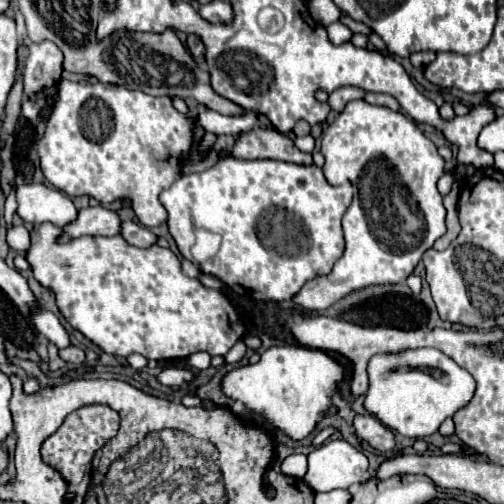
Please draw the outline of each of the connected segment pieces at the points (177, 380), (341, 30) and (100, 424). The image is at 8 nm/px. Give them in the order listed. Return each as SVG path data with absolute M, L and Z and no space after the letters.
M170 366L170 368L164 368L164 370L156 376L156 380L158 380L160 384L164 384L164 386L180 386L180 384L184 384L184 382L192 382L192 380L194 380L194 372L190 372L190 370L180 370L180 368Z
M332 22L330 26L326 26L326 30L328 30L328 38L330 38L334 44L348 42L348 40L350 40L350 36L352 36L350 28L346 28L346 26L344 26L344 24L340 24L340 22Z
M84 406L66 416L64 424L42 444L42 458L46 464L62 472L62 476L74 486L80 484L96 450L100 450L110 438L116 436L120 424L118 412L108 406Z

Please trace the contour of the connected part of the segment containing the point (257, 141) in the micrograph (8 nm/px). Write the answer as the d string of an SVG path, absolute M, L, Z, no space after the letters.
M256 128L250 132L242 132L236 138L232 148L234 158L242 160L256 160L256 158L272 158L272 160L286 160L294 164L312 164L312 156L300 152L294 142L282 136L276 130Z

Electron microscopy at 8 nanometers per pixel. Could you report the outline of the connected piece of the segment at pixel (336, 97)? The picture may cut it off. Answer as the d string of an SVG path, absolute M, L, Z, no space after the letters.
M344 86L344 88L338 88L334 90L330 96L328 96L328 104L334 112L342 112L344 106L352 100L360 100L364 96L364 90L360 88L352 88L352 86Z

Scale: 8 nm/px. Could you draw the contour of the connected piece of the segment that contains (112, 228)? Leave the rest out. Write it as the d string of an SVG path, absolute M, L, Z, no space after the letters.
M96 206L96 208L82 208L78 210L76 220L72 224L62 226L62 234L58 240L64 244L68 240L80 238L80 236L116 236L120 232L120 218L116 212Z

